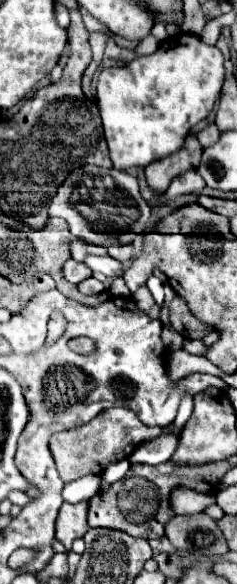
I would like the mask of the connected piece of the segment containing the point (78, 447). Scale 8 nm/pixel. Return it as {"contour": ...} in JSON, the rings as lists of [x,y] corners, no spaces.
{"contour":[[[110,408],[84,426],[54,434],[50,438],[50,452],[60,472],[60,478],[64,482],[72,482],[86,474],[102,474],[108,464],[124,460],[124,452],[129,452],[129,448],[134,450],[134,446],[136,449],[145,440],[156,439],[161,432],[162,428],[158,426],[142,424],[136,413],[129,408]]]}

